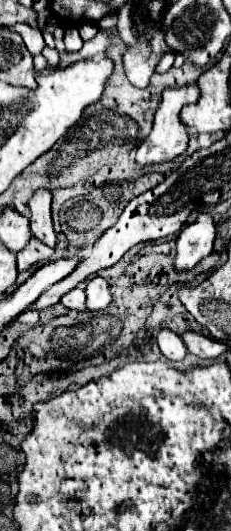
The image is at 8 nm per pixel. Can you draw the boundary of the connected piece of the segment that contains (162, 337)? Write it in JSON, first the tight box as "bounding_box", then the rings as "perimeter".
{"bounding_box":[157,330,189,362],"perimeter":[[[161,330],[157,336],[157,344],[161,348],[161,354],[173,362],[181,362],[185,360],[185,356],[189,354],[187,346],[181,342],[181,338],[177,334],[173,334],[171,330]]]}

